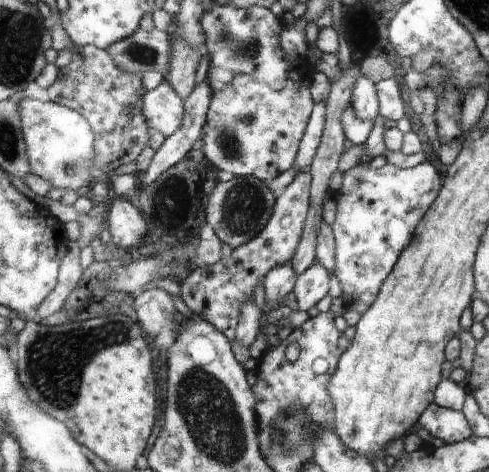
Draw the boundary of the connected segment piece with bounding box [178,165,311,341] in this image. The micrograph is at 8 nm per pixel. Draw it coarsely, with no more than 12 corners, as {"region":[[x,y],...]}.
{"region":[[310,165],[266,226],[180,278],[181,299],[229,341],[242,303],[290,261],[309,211]]}

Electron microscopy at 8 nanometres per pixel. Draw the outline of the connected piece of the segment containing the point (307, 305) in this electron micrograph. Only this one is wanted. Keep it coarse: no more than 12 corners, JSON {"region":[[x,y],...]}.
{"region":[[318,261],[297,276],[297,310],[328,294],[330,274]]}

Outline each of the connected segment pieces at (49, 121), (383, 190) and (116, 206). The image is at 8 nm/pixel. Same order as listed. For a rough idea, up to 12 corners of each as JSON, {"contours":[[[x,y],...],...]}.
{"contours":[[[30,98],[19,115],[31,172],[65,192],[86,186],[88,120]],[[358,163],[335,191],[335,271],[364,314],[440,190],[432,163]],[[122,196],[110,198],[106,225],[112,242],[138,246],[146,230]]]}

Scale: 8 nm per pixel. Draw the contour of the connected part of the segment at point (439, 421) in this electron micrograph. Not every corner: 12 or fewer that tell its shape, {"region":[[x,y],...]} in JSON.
{"region":[[430,403],[420,428],[451,445],[473,432],[462,411]]}

